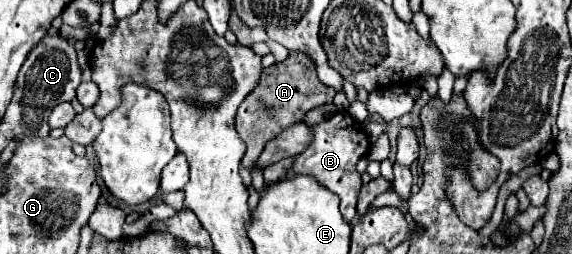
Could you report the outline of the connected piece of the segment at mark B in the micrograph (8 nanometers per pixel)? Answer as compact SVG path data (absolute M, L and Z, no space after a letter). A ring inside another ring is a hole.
M337 111L333 117L313 125L311 129L313 129L313 141L309 143L309 147L305 151L301 151L295 157L291 169L281 179L291 179L295 175L315 177L323 187L331 189L341 199L341 215L345 221L353 223L353 219L357 215L357 209L355 209L357 195L361 189L361 173L357 171L357 161L361 157L365 157L369 151L369 145L371 145L369 135L361 127L361 123L351 119L351 115L347 111Z

